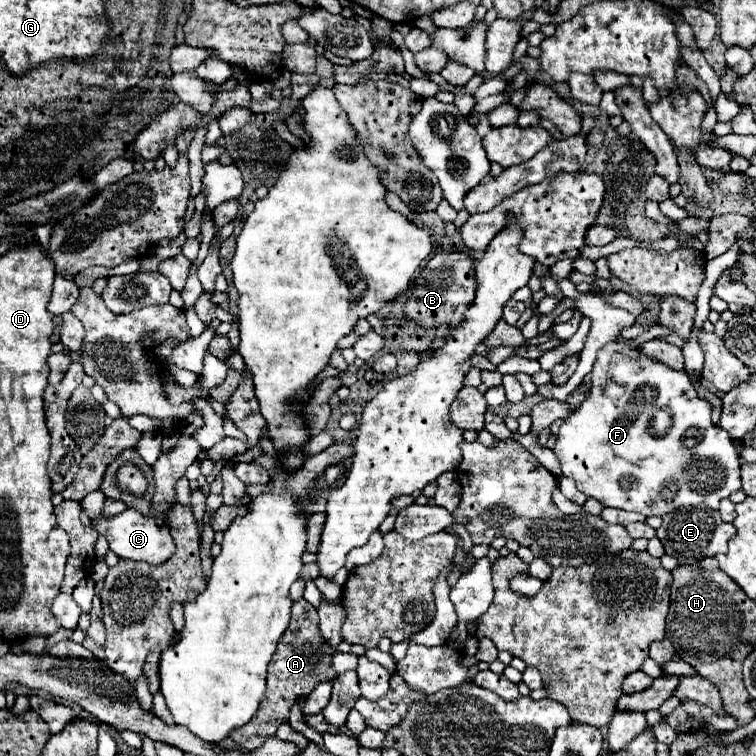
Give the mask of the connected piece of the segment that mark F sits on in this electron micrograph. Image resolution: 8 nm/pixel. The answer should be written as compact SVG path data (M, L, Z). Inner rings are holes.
M611 342L599 350L591 384L585 402L563 420L553 448L561 462L563 476L573 478L585 496L595 498L609 508L631 510L645 516L663 516L697 504L719 510L723 498L741 490L735 446L731 452L729 434L713 424L709 402L697 394L695 384L685 372L653 362L625 342ZM649 430L663 430L663 436L655 438Z

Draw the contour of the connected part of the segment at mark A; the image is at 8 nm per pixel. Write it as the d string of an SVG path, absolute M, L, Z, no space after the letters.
M303 598L295 600L291 608L291 622L287 630L283 632L283 636L279 638L277 652L273 654L269 662L265 698L261 700L255 718L251 718L247 726L241 726L239 730L231 732L231 740L235 742L235 746L251 752L259 748L269 736L275 736L277 728L283 722L287 722L289 710L299 698L307 698L319 682L337 678L337 672L333 670L333 664L331 664L333 656L335 656L335 650L327 644L327 640L319 632L317 610Z

